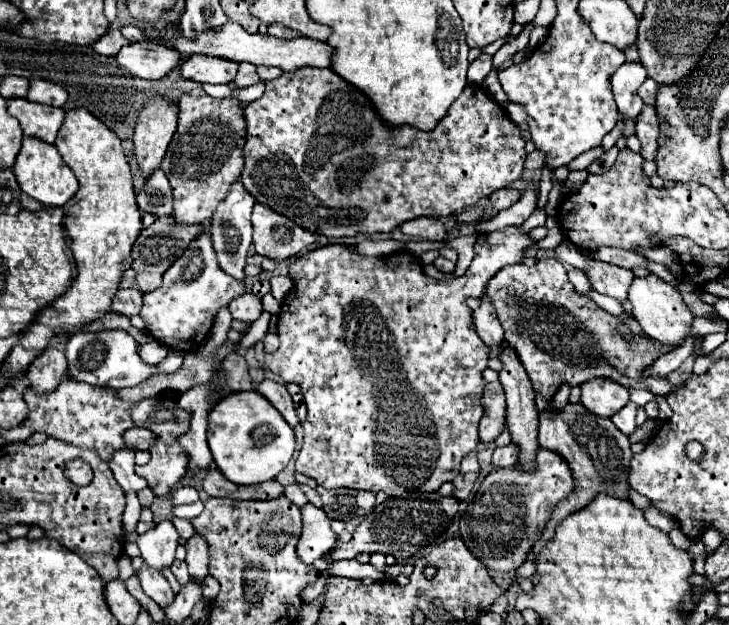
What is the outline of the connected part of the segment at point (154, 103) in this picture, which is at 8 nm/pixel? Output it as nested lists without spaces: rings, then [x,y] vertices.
[[[155,98],[145,104],[135,126],[135,156],[143,172],[149,178],[161,168],[167,146],[177,130],[177,106],[165,98]]]

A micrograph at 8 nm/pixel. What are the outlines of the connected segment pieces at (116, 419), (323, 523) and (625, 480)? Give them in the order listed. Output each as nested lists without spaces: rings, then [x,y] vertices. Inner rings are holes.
[[[65,376],[55,390],[47,392],[47,396],[37,396],[33,386],[29,386],[23,394],[23,400],[29,406],[23,426],[33,428],[35,432],[45,432],[51,438],[59,438],[77,448],[99,452],[103,460],[113,458],[117,450],[125,448],[123,434],[135,426],[131,418],[133,402],[123,400],[115,388],[75,382],[75,378],[69,376]]]
[[[307,502],[301,508],[303,514],[303,532],[297,544],[297,554],[299,558],[303,558],[303,562],[313,564],[317,558],[327,556],[335,542],[337,536],[331,530],[331,518],[325,514],[323,508],[313,506],[311,502]]]
[[[549,402],[549,406],[539,414],[539,446],[563,454],[575,474],[575,494],[571,494],[571,498],[565,498],[555,508],[551,522],[547,522],[539,538],[541,544],[547,544],[547,540],[553,538],[555,528],[561,520],[591,504],[597,494],[605,492],[613,498],[629,500],[629,462],[633,458],[631,442],[621,430],[617,430],[617,426],[609,418],[591,414],[589,410],[585,410],[583,404],[569,402],[565,408],[555,410]]]

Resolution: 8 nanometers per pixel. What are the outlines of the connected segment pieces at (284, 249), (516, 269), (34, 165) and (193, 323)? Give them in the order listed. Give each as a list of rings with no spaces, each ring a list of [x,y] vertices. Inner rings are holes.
[[[261,202],[253,206],[253,246],[257,254],[273,260],[285,260],[315,244],[317,238],[319,234],[297,226],[269,206]]]
[[[541,258],[535,266],[513,264],[513,266],[501,268],[487,282],[485,294],[491,300],[491,304],[497,312],[497,318],[501,320],[501,324],[505,328],[505,342],[517,352],[523,368],[527,370],[527,376],[529,376],[533,390],[535,390],[535,404],[539,410],[543,410],[543,406],[547,406],[547,402],[557,392],[559,384],[567,382],[567,384],[575,386],[575,384],[583,384],[583,382],[597,378],[597,376],[611,378],[625,388],[645,388],[657,396],[665,396],[671,392],[667,378],[659,378],[659,376],[645,378],[645,376],[641,376],[641,372],[645,366],[653,364],[661,354],[665,354],[673,348],[663,346],[651,338],[635,336],[623,320],[605,312],[587,296],[579,296],[573,290],[571,282],[567,280],[567,270],[563,268],[563,264],[559,260]]]
[[[23,138],[23,146],[17,154],[17,160],[13,164],[13,172],[17,176],[17,182],[21,190],[35,198],[37,202],[43,202],[45,206],[63,206],[75,192],[77,192],[77,178],[71,172],[71,168],[63,162],[59,150],[53,144],[47,144],[39,138]]]
[[[205,226],[203,232],[191,240],[187,250],[163,274],[161,288],[143,294],[141,318],[145,322],[145,330],[155,340],[179,352],[195,352],[207,338],[217,312],[241,294],[245,294],[245,284],[223,272],[217,262],[211,230]]]

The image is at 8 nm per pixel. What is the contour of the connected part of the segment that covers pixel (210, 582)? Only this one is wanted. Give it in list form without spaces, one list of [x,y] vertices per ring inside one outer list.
[[[207,576],[203,580],[203,596],[205,596],[205,600],[213,600],[219,594],[219,591],[220,584],[213,576]]]

